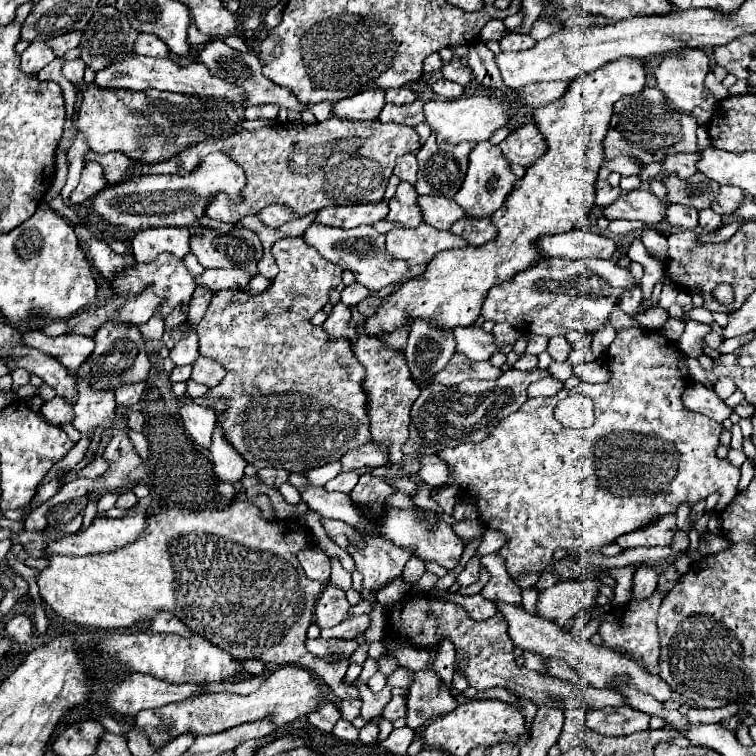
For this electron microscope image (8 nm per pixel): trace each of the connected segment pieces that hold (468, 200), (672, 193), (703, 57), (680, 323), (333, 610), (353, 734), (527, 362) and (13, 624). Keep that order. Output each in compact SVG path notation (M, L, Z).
M480 141L472 153L470 153L470 167L466 173L466 179L460 187L460 191L454 195L454 201L460 203L460 207L464 207L466 215L470 217L490 217L496 209L502 207L506 195L510 193L510 189L516 183L514 173L510 171L510 163L508 159L502 155L498 145L492 145L488 141Z
M694 173L690 179L682 181L676 175L668 175L662 179L668 195L666 199L660 199L664 207L672 203L680 203L694 209L706 209L714 201L714 195L718 191L718 183L706 179L702 173Z
M686 51L686 55L682 55L682 59L670 59L670 55L666 55L666 59L662 59L656 67L656 87L666 95L666 99L670 103L676 105L676 109L684 111L684 113L692 113L694 107L702 107L706 111L712 111L716 107L716 97L710 93L710 89L704 85L704 77L710 71L710 59L704 51Z
M669 317L666 323L657 330L661 335L665 336L669 341L677 342L684 332L686 321Z
M324 587L324 591L320 593L318 601L316 601L316 611L314 611L314 623L324 629L324 627L334 627L338 625L342 619L348 617L348 609L350 603L346 601L344 591L340 591L338 587Z
M338 719L338 723L334 725L332 733L338 737L338 739L346 739L346 741L356 741L358 739L358 729L352 727L352 723L344 721L344 719Z
M526 353L526 355L522 355L520 361L514 363L514 369L518 369L518 371L530 371L530 369L534 369L536 365L538 365L538 357Z
M16 615L6 621L6 635L18 643L28 643L34 637L34 623L26 615Z

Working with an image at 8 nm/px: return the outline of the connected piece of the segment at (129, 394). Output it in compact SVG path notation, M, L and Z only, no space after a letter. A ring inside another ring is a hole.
M146 381L118 385L118 389L116 389L116 403L118 405L126 405L126 407L138 403L140 401L140 395L144 391L144 385L146 385Z

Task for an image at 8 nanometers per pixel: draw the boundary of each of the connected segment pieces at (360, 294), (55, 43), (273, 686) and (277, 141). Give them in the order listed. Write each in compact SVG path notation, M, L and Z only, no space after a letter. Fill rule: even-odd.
M354 283L354 285L344 287L344 291L342 291L342 303L346 303L348 307L354 307L354 305L358 305L360 301L368 299L370 295L372 295L370 289L362 287L360 283Z
M72 31L72 33L66 33L66 35L60 35L60 37L54 37L48 41L48 45L54 49L54 55L56 57L62 57L68 49L74 49L80 45L80 39L82 39L82 31Z
M288 665L288 667L274 671L258 687L258 691L254 691L250 695L236 695L236 693L200 695L198 699L184 699L182 703L170 703L168 707L140 711L134 717L134 723L136 723L136 727L140 727L148 733L150 745L154 749L162 749L168 741L172 741L174 737L184 735L184 733L194 735L194 737L212 735L212 733L220 733L220 731L232 729L236 725L242 725L242 723L262 721L266 717L270 717L274 725L284 725L284 723L290 723L290 721L314 711L322 699L324 699L324 693L320 689L318 679L302 667ZM164 727L172 727L172 729L166 733Z
M330 119L324 123L286 123L264 127L256 131L236 131L230 137L206 139L186 151L174 155L166 163L142 165L134 163L122 153L106 153L98 155L88 151L84 155L86 163L102 165L102 177L108 183L120 181L128 173L176 173L190 171L212 151L228 153L244 171L246 171L246 187L244 201L238 207L230 207L222 195L214 199L208 207L208 217L222 223L238 223L246 215L258 215L268 205L282 205L292 209L298 217L304 217L312 211L320 211L324 207L356 205L360 203L376 203L382 201L388 181L392 177L394 163L400 155L414 153L422 147L418 133L412 127L396 125L396 123L380 123L380 121L346 121L346 119Z

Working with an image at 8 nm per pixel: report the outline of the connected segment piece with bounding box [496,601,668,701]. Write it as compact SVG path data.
M496 601L496 607L498 607L498 613L504 617L506 625L508 625L508 635L512 639L512 643L516 647L522 647L524 651L532 651L532 653L538 653L540 657L554 657L554 659L564 659L572 669L576 669L592 687L606 687L606 683L618 675L628 675L630 677L630 683L634 687L640 687L640 691L644 693L650 693L654 695L658 701L666 701L668 699L668 687L666 683L662 683L662 679L658 675L650 675L646 673L638 663L610 651L610 649L604 649L604 647L596 647L592 645L590 641L582 641L578 635L572 635L570 631L566 629L558 629L554 627L554 623L546 623L546 619L538 619L536 615L530 615L526 613L522 607L516 607L516 605L510 605L510 603L500 603Z

